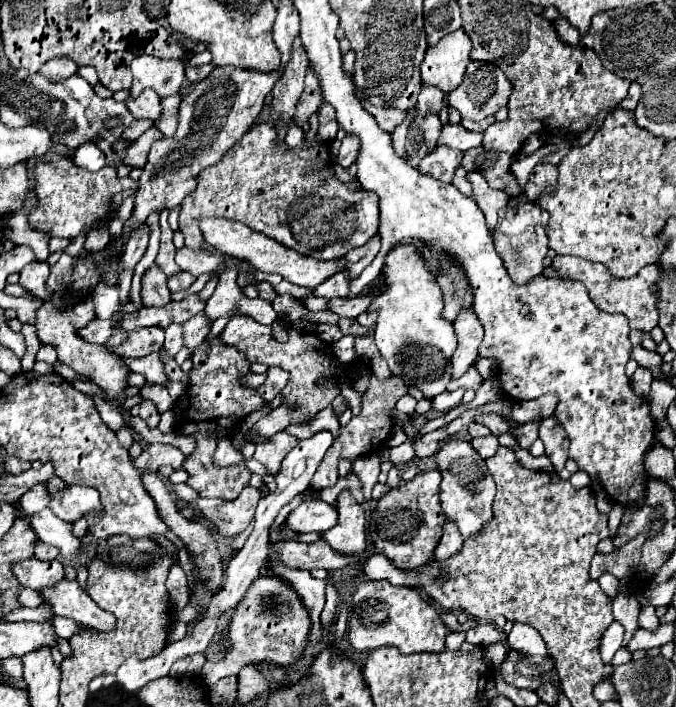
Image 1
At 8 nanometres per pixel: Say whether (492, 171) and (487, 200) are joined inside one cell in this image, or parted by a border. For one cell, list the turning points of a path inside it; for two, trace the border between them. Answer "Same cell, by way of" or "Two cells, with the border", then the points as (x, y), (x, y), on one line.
Two cells, with the border (468, 172), (476, 171), (481, 173), (491, 189), (504, 191), (511, 199)

